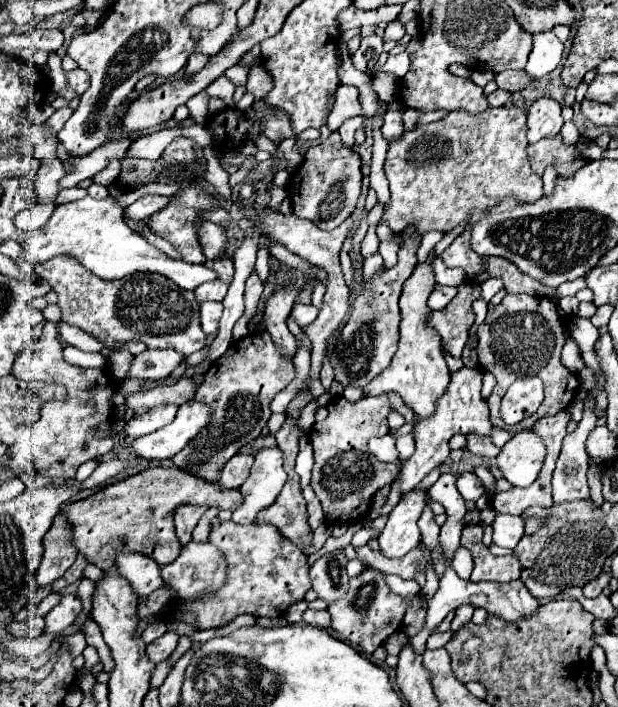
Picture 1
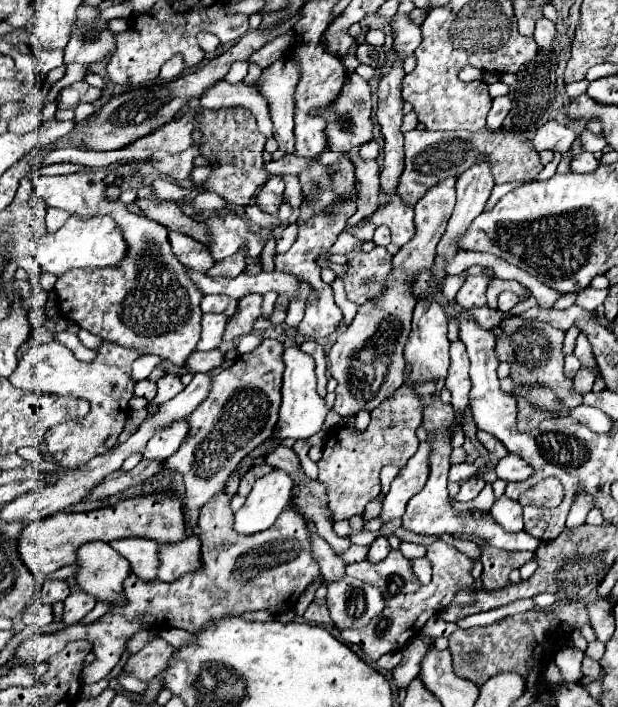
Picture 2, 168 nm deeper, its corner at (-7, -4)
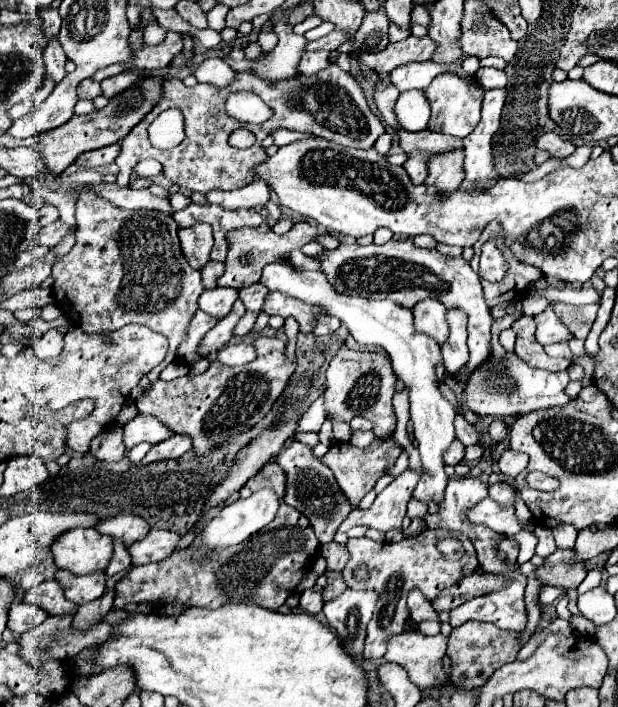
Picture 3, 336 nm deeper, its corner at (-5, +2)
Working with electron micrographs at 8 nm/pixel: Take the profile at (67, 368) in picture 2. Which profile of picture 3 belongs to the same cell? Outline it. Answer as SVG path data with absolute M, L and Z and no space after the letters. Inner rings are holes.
M129 324L109 334L85 334L81 332L81 328L73 326L67 330L65 348L57 358L41 360L35 354L35 348L27 346L13 360L9 360L5 380L9 382L9 386L23 392L29 402L39 404L41 408L47 410L61 410L75 400L93 398L95 400L93 414L89 414L83 420L67 424L67 448L85 454L89 452L91 440L105 428L115 424L117 414L121 412L123 404L131 394L131 388L137 386L139 380L165 358L165 352L167 352L165 336L145 326Z

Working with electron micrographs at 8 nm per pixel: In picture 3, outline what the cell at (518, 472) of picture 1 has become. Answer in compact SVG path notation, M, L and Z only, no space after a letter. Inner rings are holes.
M505 450L501 456L499 456L499 462L497 462L497 466L499 466L499 470L501 470L501 474L507 474L507 476L511 476L511 478L515 478L521 470L525 470L525 466L527 466L527 456L525 454L521 454L521 452L515 452L515 450Z

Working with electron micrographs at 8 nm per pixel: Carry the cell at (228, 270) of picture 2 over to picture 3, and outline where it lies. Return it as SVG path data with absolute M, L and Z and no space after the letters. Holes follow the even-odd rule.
M207 262L203 268L201 268L201 276L203 276L203 286L205 288L215 288L217 286L217 278L225 272L225 262Z

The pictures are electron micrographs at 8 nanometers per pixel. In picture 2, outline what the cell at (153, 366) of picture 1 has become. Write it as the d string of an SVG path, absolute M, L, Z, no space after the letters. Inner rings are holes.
M215 348L211 352L195 352L195 354L191 354L187 358L185 368L189 368L191 374L195 374L195 372L211 372L211 370L223 366L225 360L227 360L225 352L219 350L219 348Z

